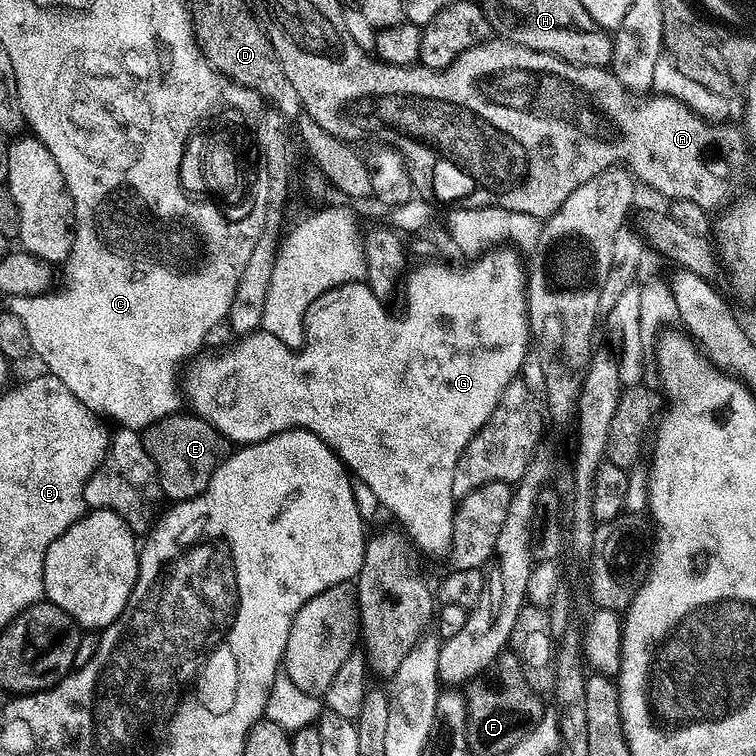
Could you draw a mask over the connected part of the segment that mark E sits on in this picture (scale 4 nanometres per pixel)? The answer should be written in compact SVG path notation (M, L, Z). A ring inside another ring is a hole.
M184 410L174 412L171 416L159 420L158 423L151 424L146 429L146 436L148 436L146 451L149 458L156 464L156 471L160 474L161 491L165 497L169 496L169 501L172 502L192 500L202 495L210 486L211 476L216 468L223 463L230 452L230 442L219 430L210 426L210 422L206 422L201 416L189 414Z

